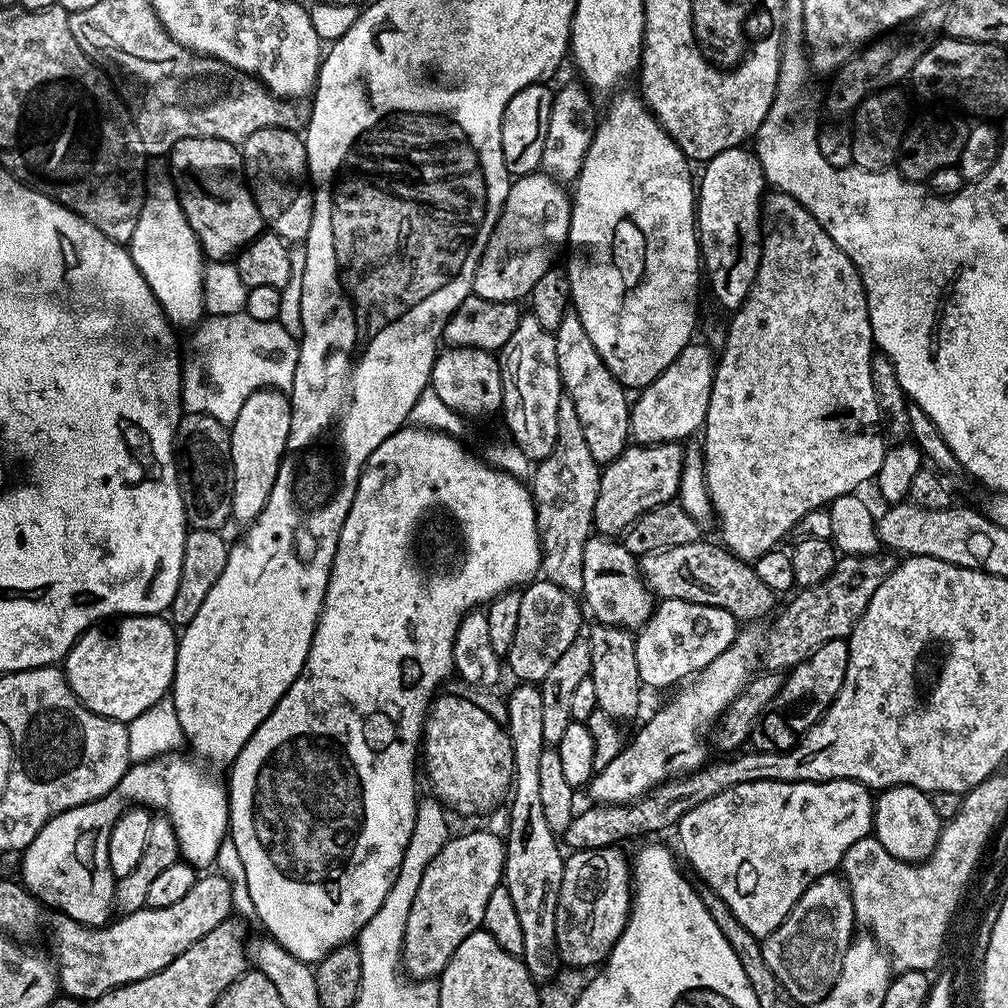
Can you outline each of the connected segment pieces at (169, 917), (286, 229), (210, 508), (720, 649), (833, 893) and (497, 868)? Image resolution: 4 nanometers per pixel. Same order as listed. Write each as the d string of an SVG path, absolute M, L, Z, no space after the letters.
M213 874L213 876L201 875L194 882L194 886L190 886L186 898L174 902L174 906L165 908L145 906L139 908L137 912L125 912L119 917L121 920L116 920L113 924L106 925L105 928L92 928L91 923L78 922L64 912L52 910L47 914L49 915L48 944L52 947L50 956L54 961L59 991L65 996L72 997L73 1000L91 1002L110 990L122 987L123 984L138 982L142 978L170 966L170 962L174 962L174 958L178 958L178 954L190 950L190 946L194 946L194 942L206 938L206 934L210 934L210 930L225 923L233 915L233 910L230 882L226 882L224 876Z
M263 128L250 138L246 138L242 145L242 167L246 183L256 197L256 205L260 217L264 219L267 231L278 234L289 245L296 246L308 239L310 226L314 218L314 185L308 174L308 155L304 149L304 141L291 128Z
M185 411L176 427L176 477L180 479L180 493L184 499L184 519L189 529L220 532L224 523L232 520L232 495L234 494L234 470L230 458L229 425L210 418L210 414Z
M661 599L655 605L652 617L635 637L641 685L665 690L671 684L684 679L687 681L693 674L715 665L716 659L735 642L738 627L738 621L734 617L717 612L710 605Z
M829 874L813 882L804 891L802 898L794 902L790 914L786 914L784 921L770 935L763 937L760 946L762 958L766 958L766 966L770 966L774 978L778 978L782 986L786 986L786 994L790 994L790 998L796 1001L797 1005L815 1006L818 1002L822 1002L822 998L826 998L826 994L830 994L834 982L838 982L840 977L846 950L854 939L852 928L854 929L855 924L856 915L843 875Z
M464 832L461 836L453 835L448 841L446 841L442 846L442 850L438 850L434 862L430 862L430 866L426 866L426 874L422 874L422 882L418 886L418 894L410 906L410 918L406 918L406 934L404 935L402 968L411 979L417 982L428 982L433 978L439 977L440 971L450 962L454 950L458 950L458 946L462 946L462 938L466 938L470 933L477 931L477 929L481 927L483 915L486 911L486 902L489 901L491 892L502 884L502 877L504 874L504 846L505 841L501 839L501 837L499 840L499 838L492 832Z

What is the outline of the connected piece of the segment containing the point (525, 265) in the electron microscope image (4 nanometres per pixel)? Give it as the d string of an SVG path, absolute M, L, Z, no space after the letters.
M537 170L528 176L517 176L509 183L506 200L500 211L498 222L486 242L486 250L476 267L472 279L472 295L486 298L494 302L520 302L531 293L534 282L546 274L557 263L556 255L568 242L570 218L572 217L572 202L569 193L555 177L548 175L543 170Z

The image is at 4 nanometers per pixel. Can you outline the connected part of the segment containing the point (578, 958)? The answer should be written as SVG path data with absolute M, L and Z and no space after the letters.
M619 847L585 848L576 850L565 859L562 874L562 890L558 894L556 907L556 945L561 965L572 968L588 968L591 964L603 965L618 942L622 930L632 911L633 885L630 883L630 864L620 853Z

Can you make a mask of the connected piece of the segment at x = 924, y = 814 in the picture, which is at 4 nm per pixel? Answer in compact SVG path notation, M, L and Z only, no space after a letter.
M886 788L875 797L876 815L874 817L874 835L890 854L899 860L923 862L936 848L936 839L940 836L942 821L934 814L934 806L929 793L919 792L917 788Z

